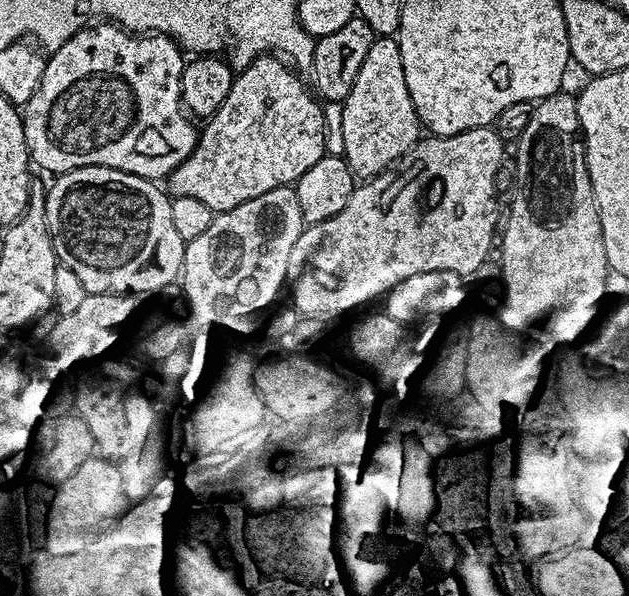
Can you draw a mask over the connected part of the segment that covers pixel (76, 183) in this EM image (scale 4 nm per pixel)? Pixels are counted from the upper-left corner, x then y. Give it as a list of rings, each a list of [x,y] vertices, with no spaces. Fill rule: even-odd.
[[[95,164],[87,168],[77,168],[71,172],[61,173],[55,180],[58,181],[46,192],[46,229],[50,235],[50,241],[54,247],[54,254],[58,263],[68,266],[68,270],[72,270],[78,275],[86,293],[104,295],[106,293],[141,294],[140,292],[153,292],[152,294],[158,294],[179,279],[182,263],[184,262],[186,241],[180,238],[180,233],[176,231],[176,225],[172,223],[171,197],[163,189],[162,193],[155,181],[145,180],[143,176],[137,176],[136,174],[128,174],[124,170],[105,168]]]

